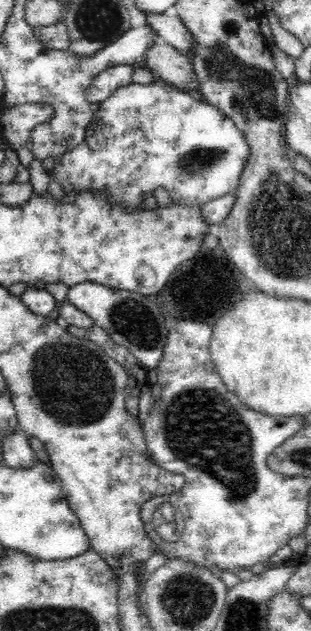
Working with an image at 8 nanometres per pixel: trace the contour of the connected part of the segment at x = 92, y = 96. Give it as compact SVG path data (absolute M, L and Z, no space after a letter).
M112 65L100 72L92 83L86 89L86 99L90 103L102 103L112 94L115 94L118 88L133 83L133 73L137 65Z

